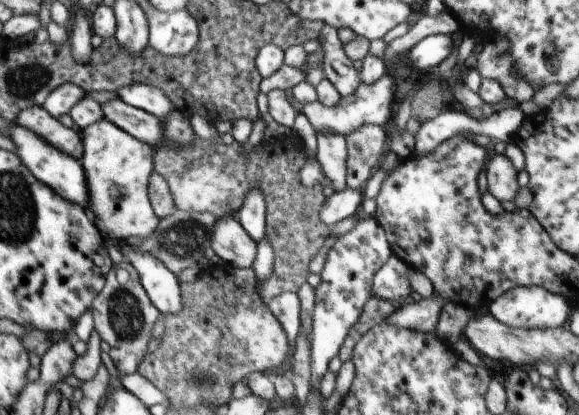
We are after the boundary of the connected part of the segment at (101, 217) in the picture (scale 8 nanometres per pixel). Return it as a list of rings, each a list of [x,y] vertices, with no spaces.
[[[103,118],[83,129],[86,153],[80,162],[85,167],[88,189],[91,190],[87,212],[95,214],[99,231],[111,240],[126,240],[139,236],[147,239],[159,230],[161,220],[154,214],[149,198],[149,179],[154,171],[155,150],[139,141],[114,123]]]

